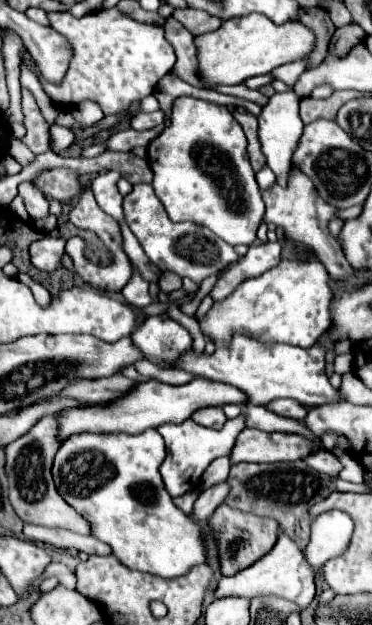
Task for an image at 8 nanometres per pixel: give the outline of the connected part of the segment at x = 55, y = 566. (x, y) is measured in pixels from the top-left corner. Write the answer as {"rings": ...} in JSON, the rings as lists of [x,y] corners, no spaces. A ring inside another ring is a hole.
{"rings":[[[50,563],[50,565],[46,567],[46,571],[44,571],[38,579],[32,581],[32,587],[30,587],[30,589],[38,589],[40,583],[42,583],[44,579],[52,577],[52,575],[56,575],[56,577],[62,581],[64,587],[70,587],[70,589],[76,587],[76,575],[74,575],[66,565],[62,565],[62,563]]]}

